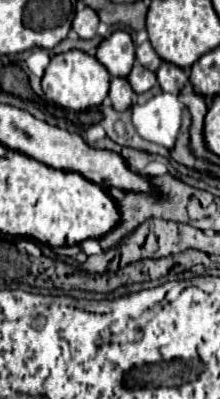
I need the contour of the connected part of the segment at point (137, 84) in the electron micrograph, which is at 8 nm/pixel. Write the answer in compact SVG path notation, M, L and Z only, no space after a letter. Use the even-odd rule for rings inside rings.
M135 62L135 66L133 66L131 74L127 76L127 80L129 80L129 84L133 86L133 90L137 94L143 94L143 92L151 90L157 84L157 76L151 70L139 66L139 62Z

